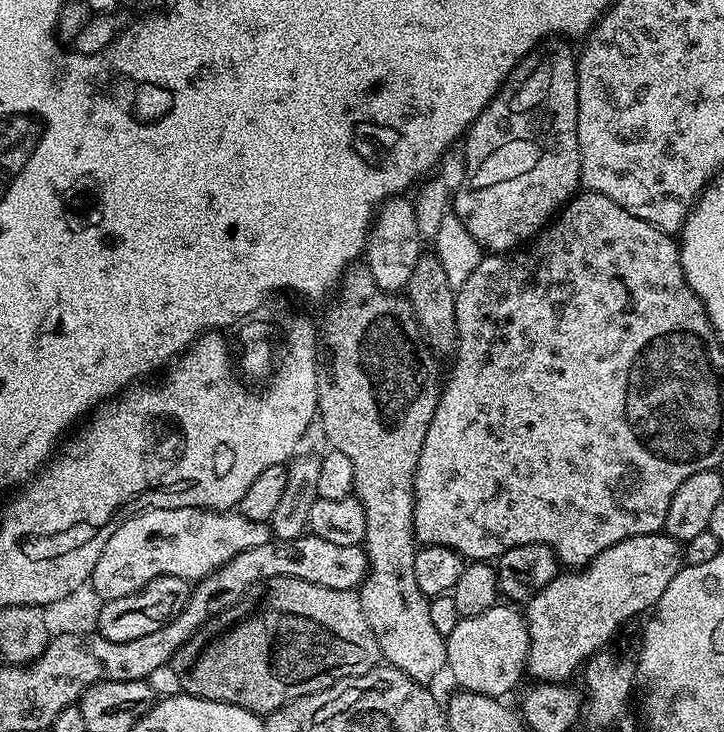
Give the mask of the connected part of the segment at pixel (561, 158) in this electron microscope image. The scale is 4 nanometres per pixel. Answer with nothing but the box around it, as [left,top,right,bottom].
[451,42,581,253]

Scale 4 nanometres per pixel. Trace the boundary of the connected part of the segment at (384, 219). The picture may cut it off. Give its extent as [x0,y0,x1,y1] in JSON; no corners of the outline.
[366,198,422,294]

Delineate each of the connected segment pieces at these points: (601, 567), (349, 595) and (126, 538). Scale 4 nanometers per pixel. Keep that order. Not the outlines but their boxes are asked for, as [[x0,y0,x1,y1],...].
[[526,531,684,684],[174,576,381,714],[90,508,273,601]]

